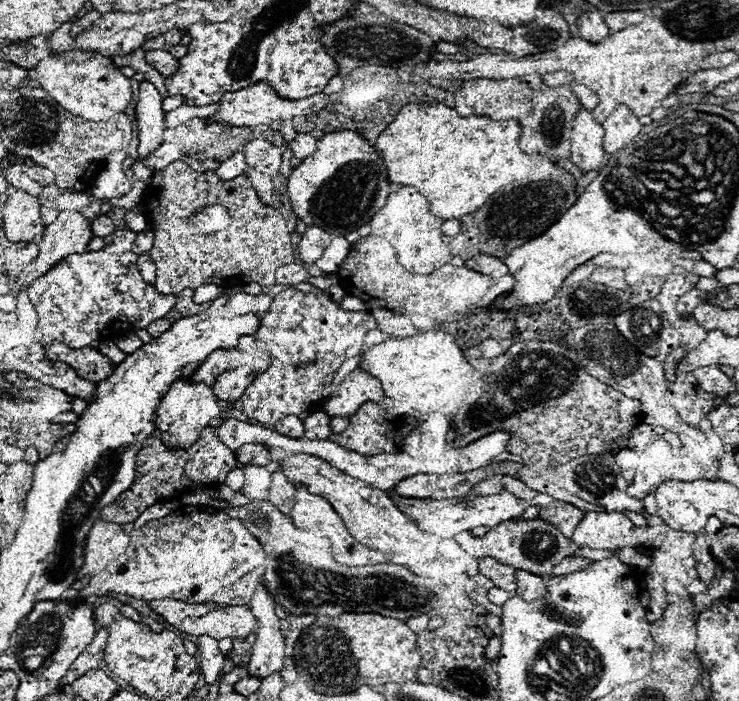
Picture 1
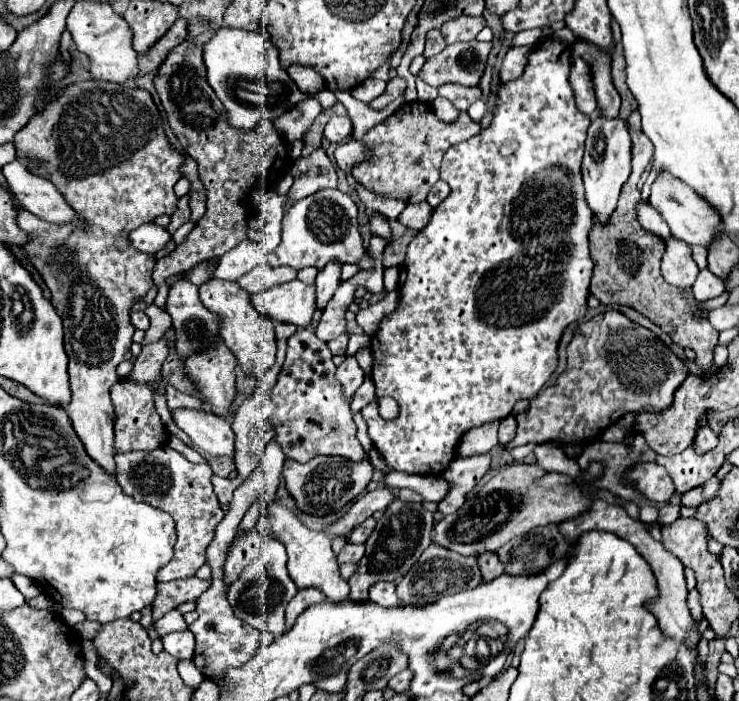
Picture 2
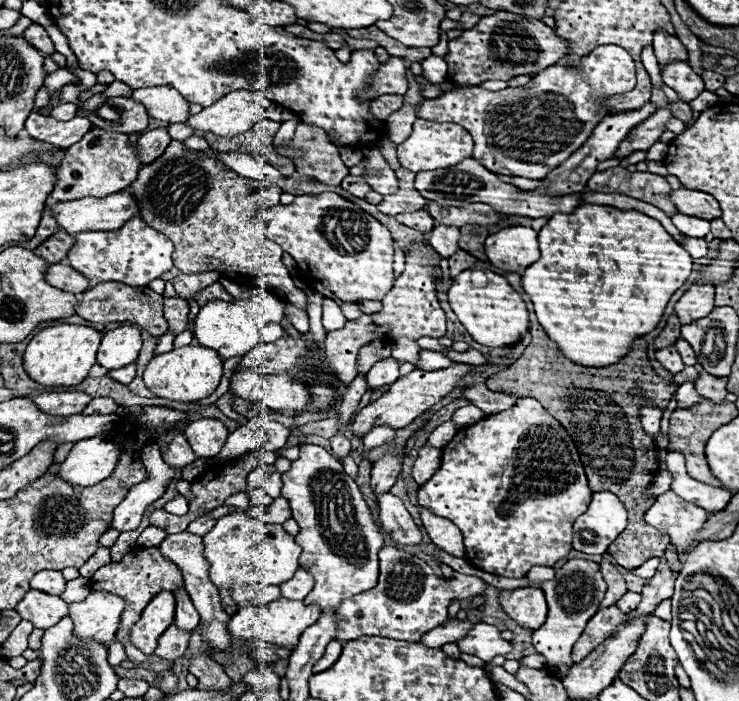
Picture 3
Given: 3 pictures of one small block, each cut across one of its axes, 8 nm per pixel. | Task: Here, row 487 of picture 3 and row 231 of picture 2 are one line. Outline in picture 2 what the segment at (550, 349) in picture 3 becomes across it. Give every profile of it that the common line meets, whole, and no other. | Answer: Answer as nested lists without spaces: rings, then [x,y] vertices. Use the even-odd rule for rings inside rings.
[[[632,132],[632,176],[624,184],[620,192],[620,200],[616,210],[610,214],[606,224],[600,224],[596,216],[592,216],[592,230],[590,230],[590,256],[594,260],[594,274],[590,282],[590,294],[600,300],[600,304],[622,304],[630,306],[648,320],[652,320],[656,326],[660,326],[674,344],[682,348],[692,348],[696,352],[696,366],[702,370],[702,374],[708,374],[710,368],[714,368],[714,346],[718,344],[718,330],[714,330],[708,320],[698,322],[694,320],[694,310],[698,308],[698,302],[692,291],[682,292],[678,288],[670,288],[662,280],[660,274],[660,260],[666,252],[666,244],[662,238],[654,236],[652,232],[644,230],[638,222],[636,204],[640,200],[640,190],[636,188],[644,168],[648,166],[652,158],[652,144],[646,140],[642,132]]]

